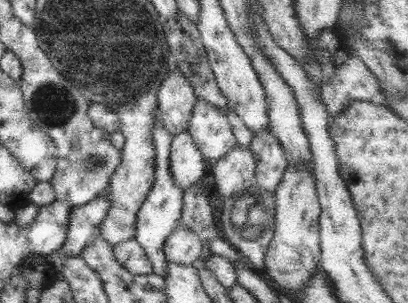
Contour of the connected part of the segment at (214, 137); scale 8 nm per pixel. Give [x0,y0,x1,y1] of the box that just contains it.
[187,100,237,163]

